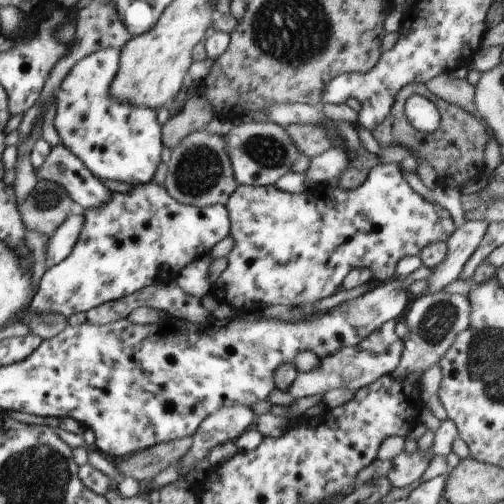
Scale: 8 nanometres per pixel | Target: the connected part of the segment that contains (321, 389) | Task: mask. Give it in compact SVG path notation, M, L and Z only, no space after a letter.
M394 320L385 322L377 331L362 342L358 342L356 346L342 346L338 352L318 358L319 366L316 369L307 372L297 371L297 376L287 393L294 400L298 400L306 396L324 394L337 388L357 391L378 378L384 377L385 374L393 373L398 367L402 350L404 350L403 339L398 338L395 333L396 324Z

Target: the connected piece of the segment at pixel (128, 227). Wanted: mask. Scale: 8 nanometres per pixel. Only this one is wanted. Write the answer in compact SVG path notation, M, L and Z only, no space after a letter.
M154 178L150 182L144 182L144 184L136 184L132 186L131 191L126 193L112 192L112 198L102 204L102 206L94 206L94 208L88 208L84 210L84 226L82 226L82 232L74 244L74 248L70 251L70 254L54 266L51 266L42 276L39 282L38 290L28 306L29 314L62 314L64 318L69 319L70 316L78 312L88 312L91 308L96 308L101 304L106 304L106 302L117 301L118 299L124 298L125 296L130 296L146 286L160 283L171 283L175 281L182 269L185 269L188 264L194 262L196 259L202 259L205 255L208 255L213 246L216 246L220 240L229 236L231 228L231 222L229 219L229 210L224 204L213 204L210 206L197 207L182 204L178 202L175 198L172 198L168 192L166 192L165 186L159 185Z

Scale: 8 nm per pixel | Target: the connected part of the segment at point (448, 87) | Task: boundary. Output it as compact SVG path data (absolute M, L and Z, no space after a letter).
M444 73L435 76L425 84L438 98L457 104L460 108L473 114L478 120L483 120L476 110L475 86L468 82L467 78L460 80L454 78L452 73Z

